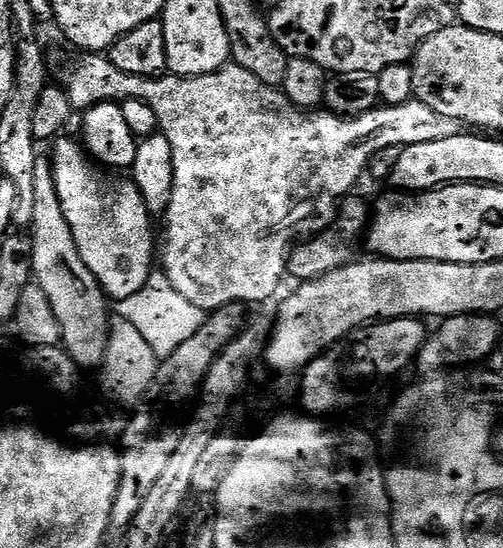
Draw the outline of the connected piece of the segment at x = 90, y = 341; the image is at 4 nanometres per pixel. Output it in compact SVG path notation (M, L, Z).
M38 154L35 161L35 213L31 228L33 240L33 279L47 293L51 309L55 309L55 321L59 321L61 334L60 346L72 357L78 368L100 368L105 362L107 341L109 340L109 321L111 303L99 281L83 265L71 225L63 217L63 205L53 180L53 163L45 156Z

